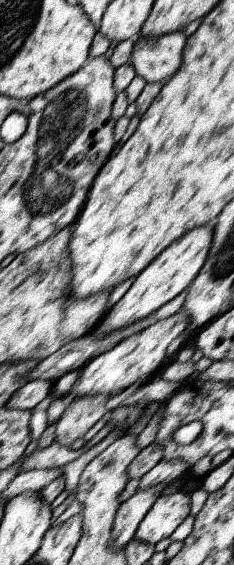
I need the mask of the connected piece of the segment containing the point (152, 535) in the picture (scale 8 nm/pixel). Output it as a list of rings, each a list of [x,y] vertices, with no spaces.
[[[177,491],[163,493],[143,517],[135,539],[155,546],[163,538],[170,537],[173,531],[189,516],[191,493]]]

